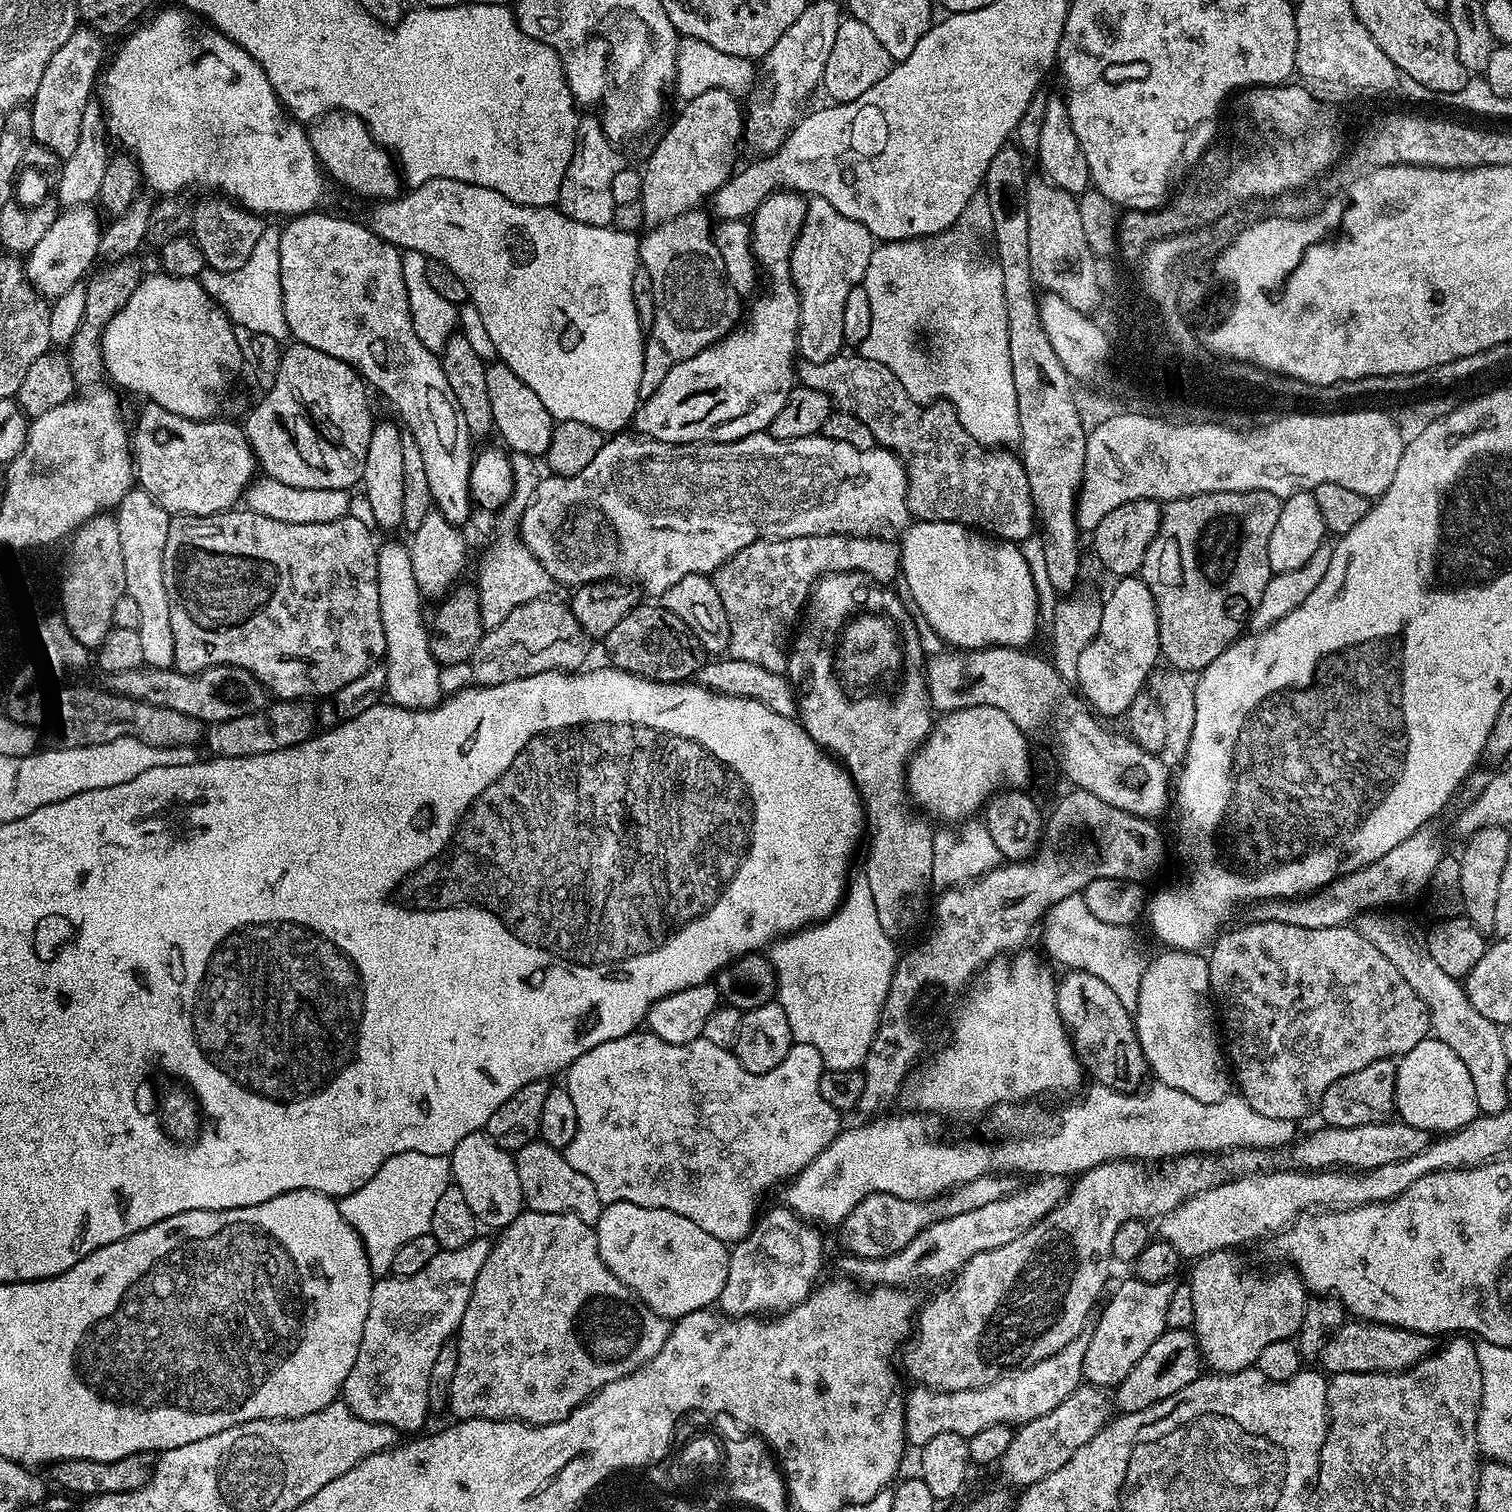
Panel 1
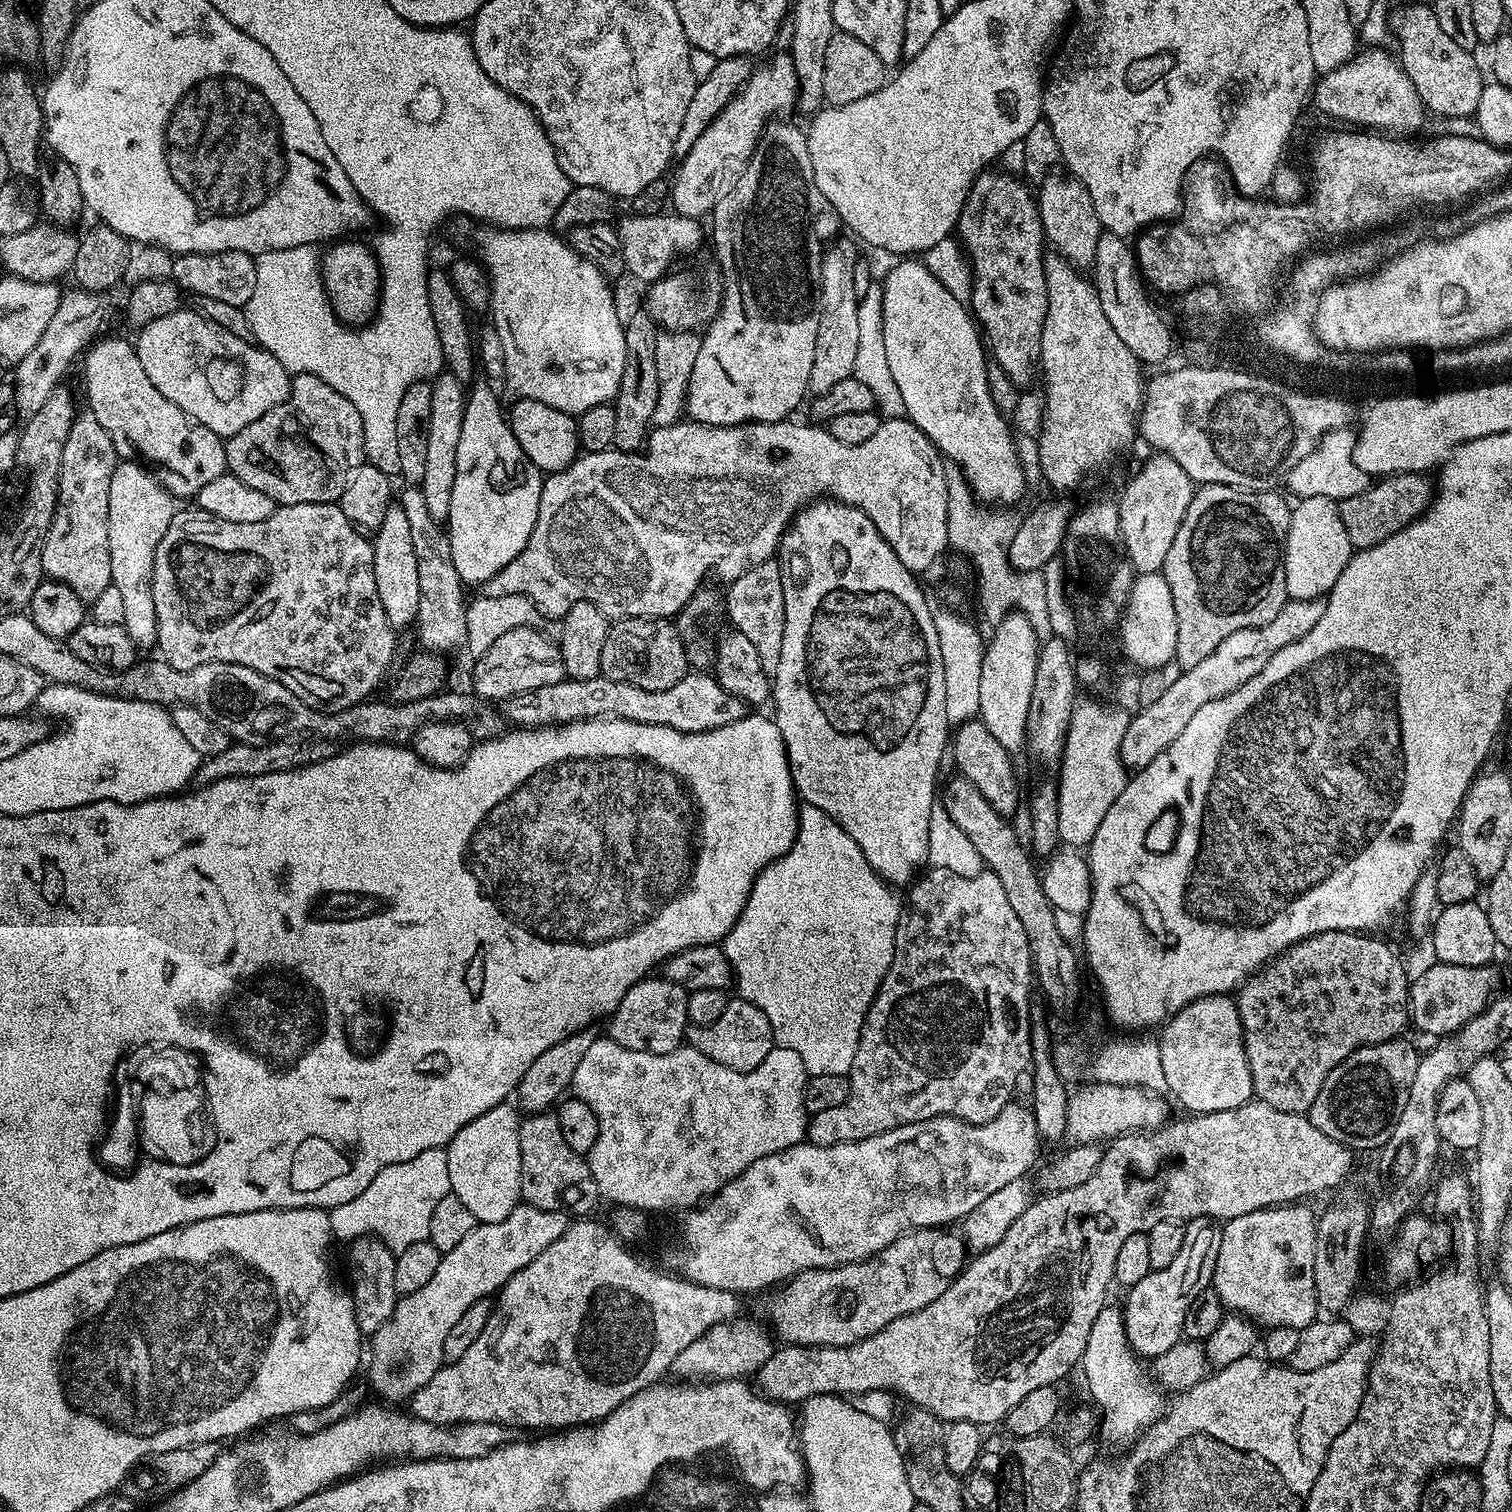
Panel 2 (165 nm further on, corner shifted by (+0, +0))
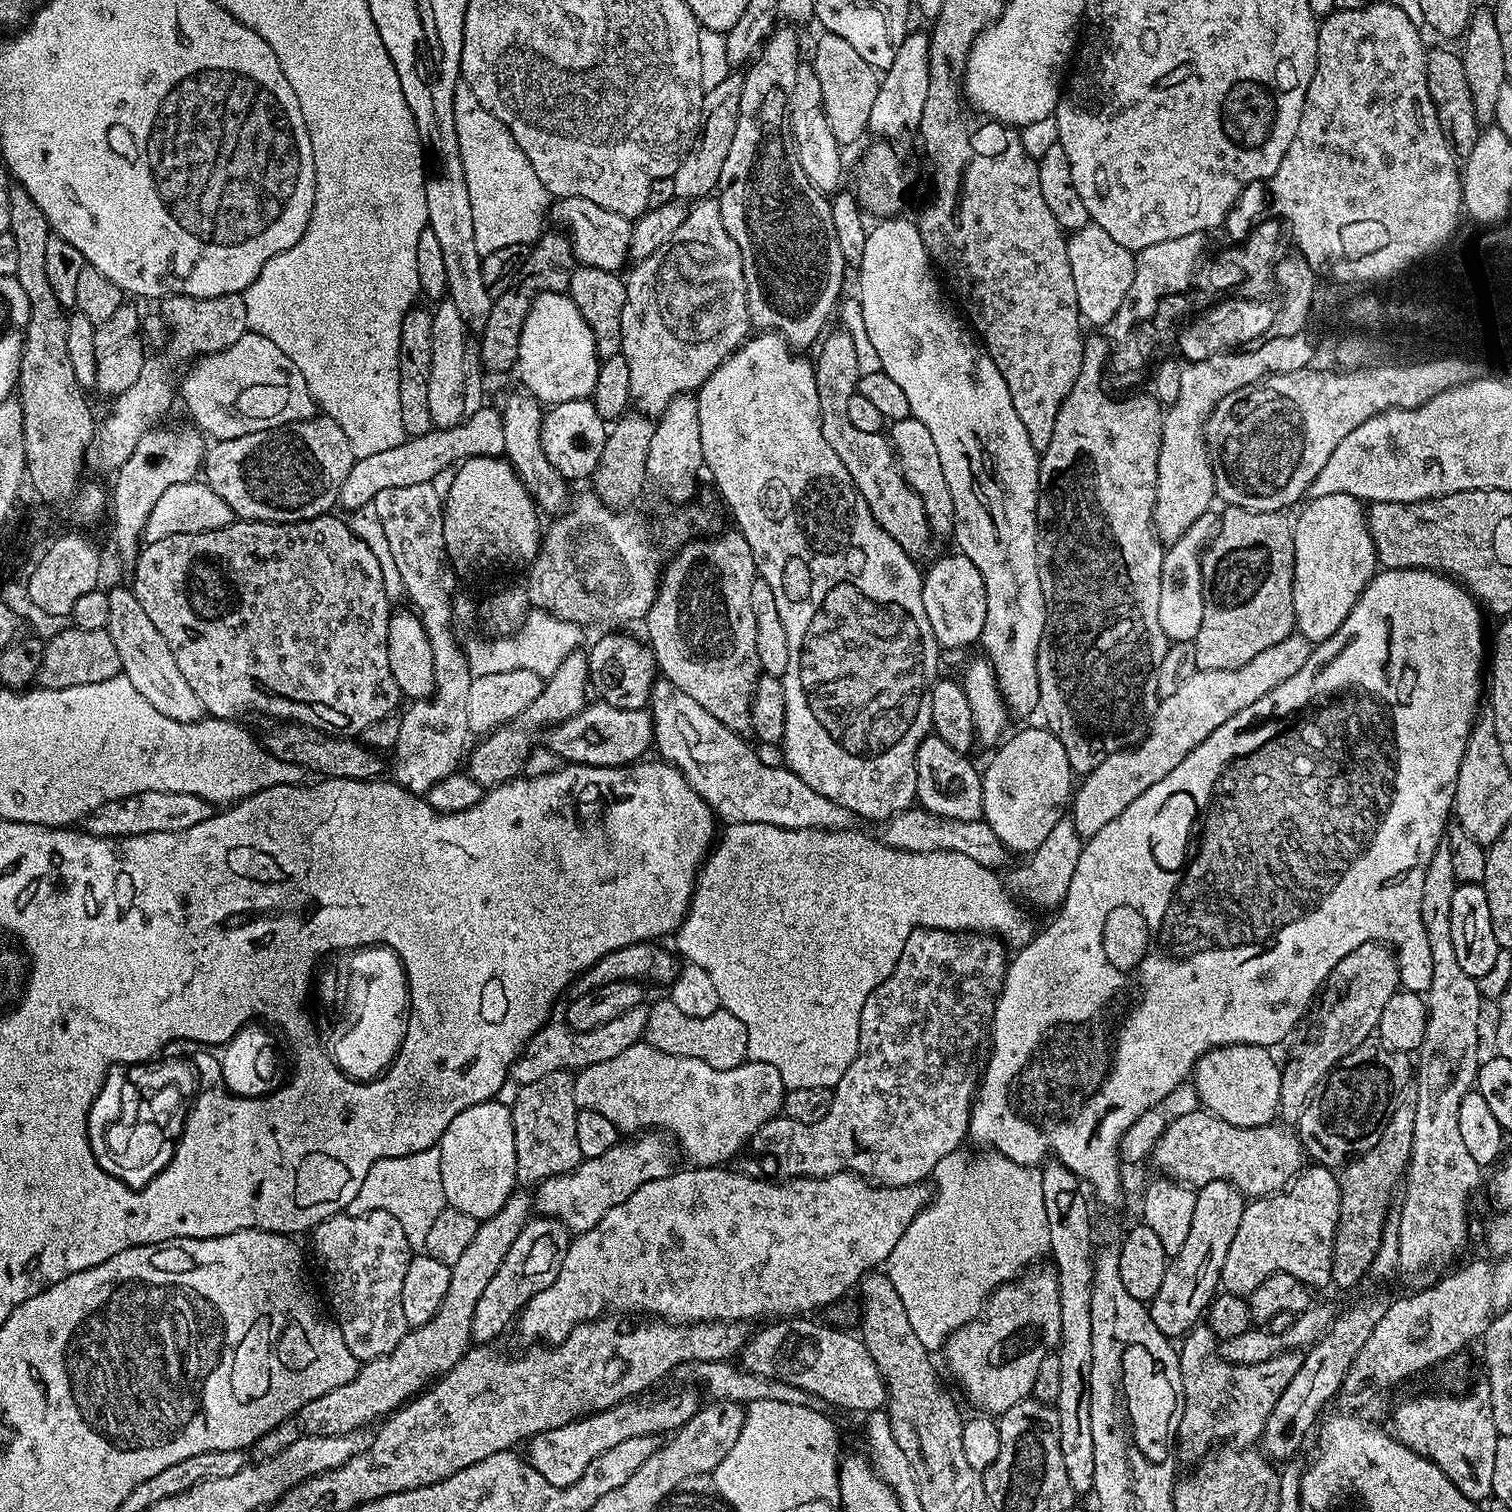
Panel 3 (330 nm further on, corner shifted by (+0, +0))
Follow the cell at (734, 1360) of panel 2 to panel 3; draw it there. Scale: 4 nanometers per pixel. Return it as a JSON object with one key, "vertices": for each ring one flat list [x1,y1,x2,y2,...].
{"vertices":[[672,1392,661,1400,641,1400,633,1398,623,1404,615,1404,613,1408,603,1408,601,1412,585,1414,579,1420,571,1420,566,1426,551,1428,539,1432,527,1441,526,1459,529,1464,554,1486,570,1486,586,1474,586,1466,598,1458,598,1454,606,1454,610,1446,618,1446,618,1442,626,1442,626,1438,639,1436,659,1437,660,1432,679,1433,680,1427,702,1406,702,1399,696,1392]]}

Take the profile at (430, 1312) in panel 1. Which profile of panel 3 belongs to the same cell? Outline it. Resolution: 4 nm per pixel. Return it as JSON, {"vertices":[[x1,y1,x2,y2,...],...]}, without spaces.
{"vertices":[[649,1130,629,1140,629,1144,618,1143,593,1160,581,1159,573,1172,543,1180,534,1190,535,1211,541,1217,561,1220,569,1233,579,1234,598,1226,601,1218,614,1210,618,1202,626,1202,638,1186,672,1175,674,1144,665,1133]]}

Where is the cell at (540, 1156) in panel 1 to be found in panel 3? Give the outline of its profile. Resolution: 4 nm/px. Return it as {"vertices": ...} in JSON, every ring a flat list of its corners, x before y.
{"vertices":[[565,1070,546,1074,546,1078,538,1078,538,1082,521,1084,518,1090,518,1102,514,1102,511,1109,517,1185,537,1186,543,1180,573,1172,579,1166,582,1157,578,1150,575,1081,575,1075]]}

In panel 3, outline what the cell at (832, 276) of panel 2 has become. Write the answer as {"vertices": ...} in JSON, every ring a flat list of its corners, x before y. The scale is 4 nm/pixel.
{"vertices":[[847,330,839,331,829,331,819,341,820,353,814,356,820,429,826,442,830,442,830,450,842,458,842,466,846,466,854,486,870,506,870,514,874,514,878,526,882,526,882,530,886,530,886,534,890,534,908,556,921,558,928,552,928,543,934,540,928,512,922,498,907,484,897,467,897,456,889,437,884,432,862,434,862,430,850,422,850,398,857,395,856,381,862,373,858,366,858,353,854,350,854,338]]}

